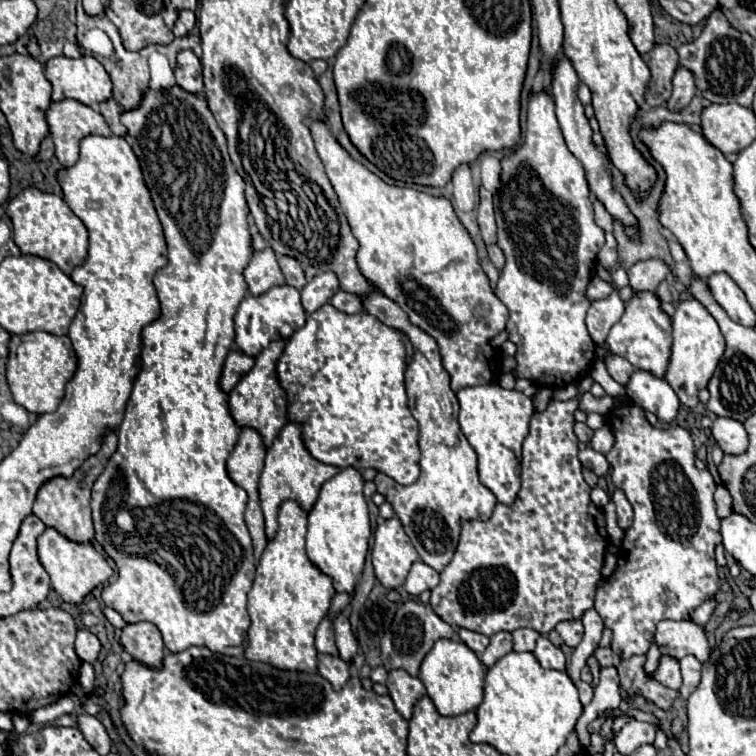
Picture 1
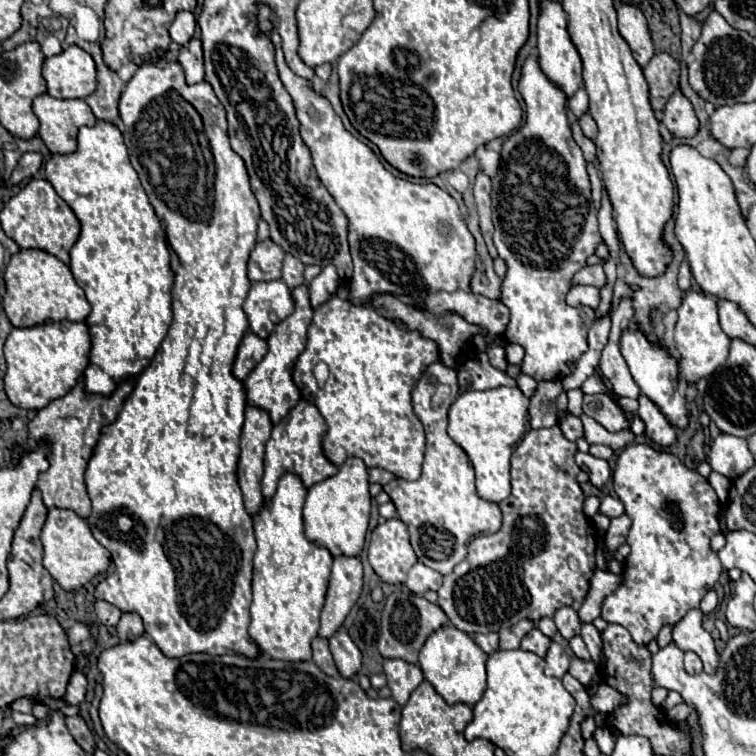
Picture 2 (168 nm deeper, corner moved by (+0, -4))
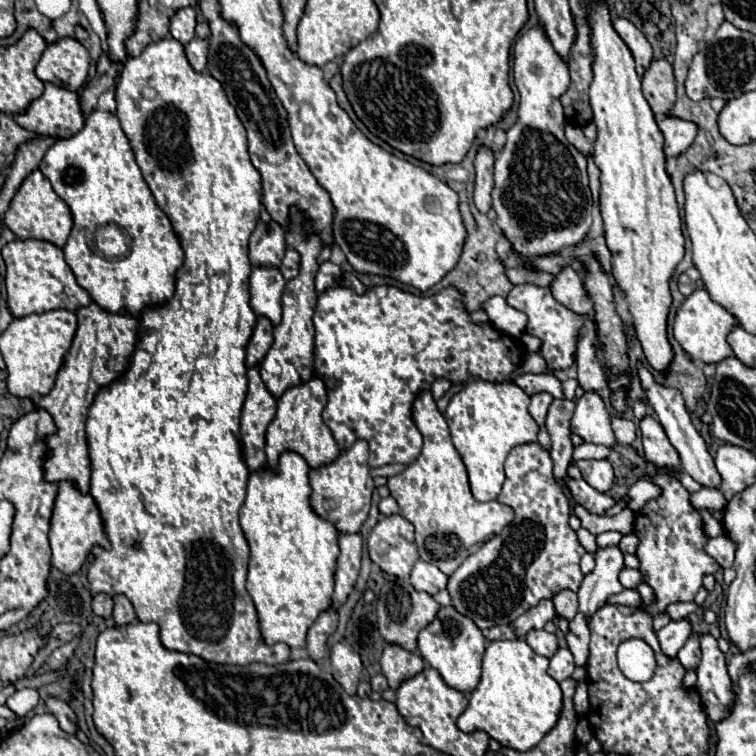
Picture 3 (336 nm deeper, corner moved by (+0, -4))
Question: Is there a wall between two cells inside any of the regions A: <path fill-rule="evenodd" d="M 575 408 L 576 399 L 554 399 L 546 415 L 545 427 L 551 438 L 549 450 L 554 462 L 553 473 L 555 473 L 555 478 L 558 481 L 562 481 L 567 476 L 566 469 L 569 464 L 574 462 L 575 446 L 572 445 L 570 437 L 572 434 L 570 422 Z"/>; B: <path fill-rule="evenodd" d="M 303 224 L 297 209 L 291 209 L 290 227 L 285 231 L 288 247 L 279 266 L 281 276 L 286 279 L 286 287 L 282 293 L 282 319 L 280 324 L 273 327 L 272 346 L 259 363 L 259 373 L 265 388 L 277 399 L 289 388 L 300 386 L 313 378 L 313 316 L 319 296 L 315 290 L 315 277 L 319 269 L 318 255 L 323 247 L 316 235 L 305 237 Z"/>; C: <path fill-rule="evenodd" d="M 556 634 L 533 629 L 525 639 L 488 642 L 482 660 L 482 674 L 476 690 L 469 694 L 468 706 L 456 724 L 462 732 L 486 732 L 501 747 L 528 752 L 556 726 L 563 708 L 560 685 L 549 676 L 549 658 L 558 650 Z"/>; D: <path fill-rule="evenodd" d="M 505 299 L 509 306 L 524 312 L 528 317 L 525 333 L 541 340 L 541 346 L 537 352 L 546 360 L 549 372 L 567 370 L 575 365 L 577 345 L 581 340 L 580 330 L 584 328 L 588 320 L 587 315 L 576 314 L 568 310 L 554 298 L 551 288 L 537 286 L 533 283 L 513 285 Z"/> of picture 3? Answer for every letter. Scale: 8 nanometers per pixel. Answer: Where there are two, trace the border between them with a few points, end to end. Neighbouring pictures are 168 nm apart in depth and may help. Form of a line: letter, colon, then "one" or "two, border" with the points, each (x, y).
A: one
B: two, border (288, 246), (292, 246), (295, 249), (299, 254), (300, 260), (297, 274), (286, 281)
C: two, border (525, 638), (525, 641), (537, 653), (544, 655), (548, 659)
D: one

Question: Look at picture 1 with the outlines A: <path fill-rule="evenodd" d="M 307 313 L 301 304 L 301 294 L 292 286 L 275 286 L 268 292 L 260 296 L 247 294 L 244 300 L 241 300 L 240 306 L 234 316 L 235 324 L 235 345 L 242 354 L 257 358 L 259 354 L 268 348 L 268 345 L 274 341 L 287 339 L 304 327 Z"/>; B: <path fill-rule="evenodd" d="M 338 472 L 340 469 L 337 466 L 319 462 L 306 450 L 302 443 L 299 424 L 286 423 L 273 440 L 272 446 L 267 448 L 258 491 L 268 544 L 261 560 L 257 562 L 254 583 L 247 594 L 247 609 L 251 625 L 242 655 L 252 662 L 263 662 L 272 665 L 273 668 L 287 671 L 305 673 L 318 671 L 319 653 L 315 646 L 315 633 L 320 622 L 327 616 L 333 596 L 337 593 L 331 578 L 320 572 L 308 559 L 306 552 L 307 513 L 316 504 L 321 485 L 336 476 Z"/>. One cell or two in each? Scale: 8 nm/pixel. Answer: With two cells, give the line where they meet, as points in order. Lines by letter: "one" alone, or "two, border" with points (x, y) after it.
A: one
B: two, border (306, 513), (292, 499), (285, 501), (278, 510), (277, 530), (268, 541)

